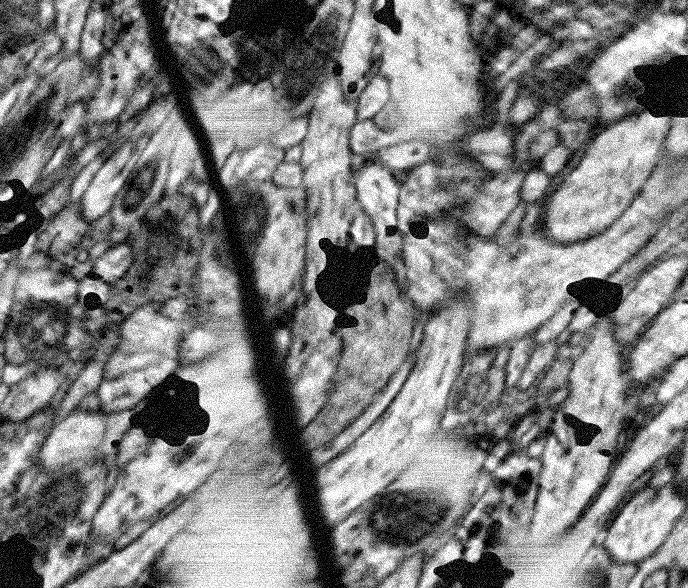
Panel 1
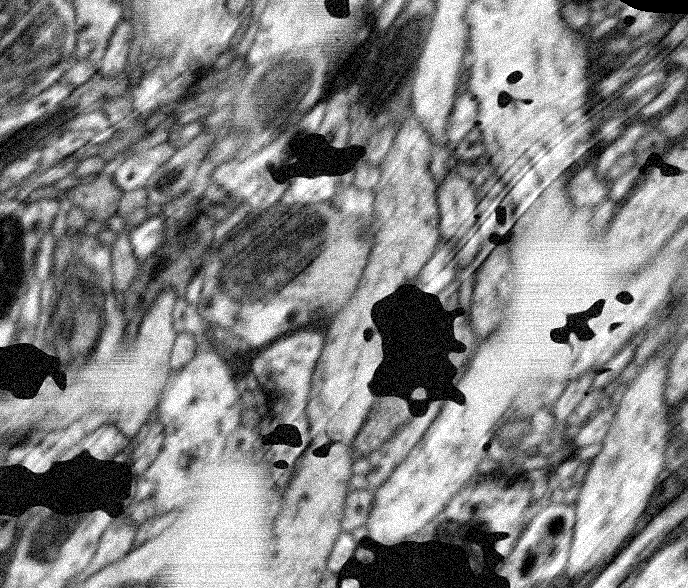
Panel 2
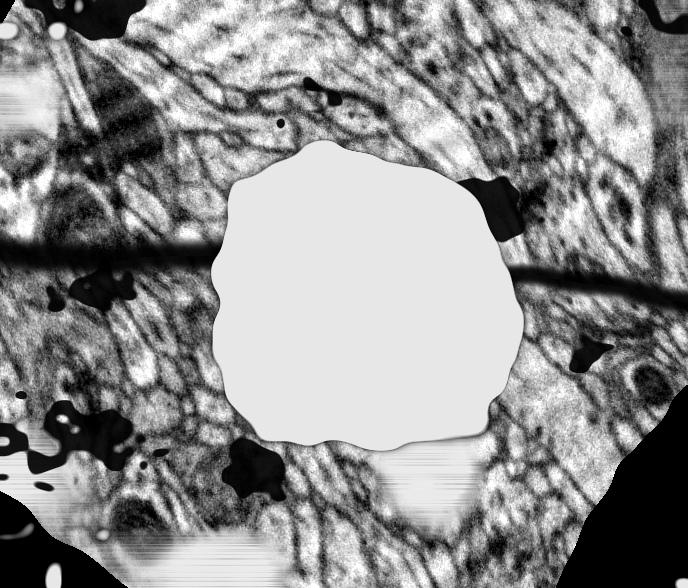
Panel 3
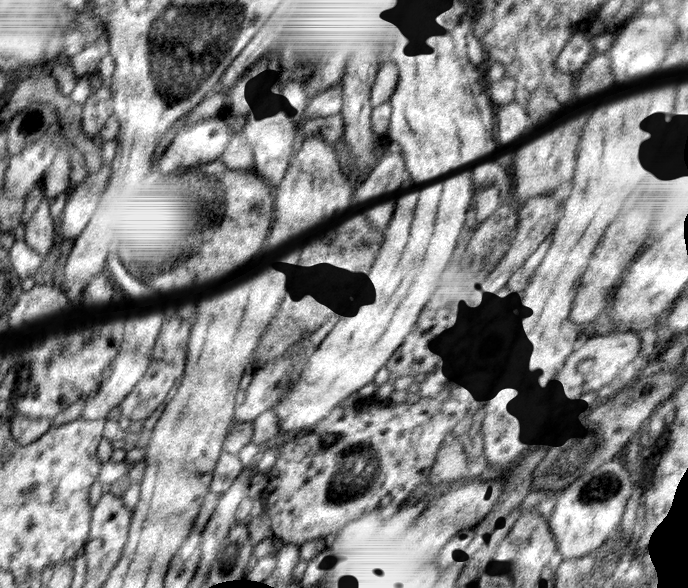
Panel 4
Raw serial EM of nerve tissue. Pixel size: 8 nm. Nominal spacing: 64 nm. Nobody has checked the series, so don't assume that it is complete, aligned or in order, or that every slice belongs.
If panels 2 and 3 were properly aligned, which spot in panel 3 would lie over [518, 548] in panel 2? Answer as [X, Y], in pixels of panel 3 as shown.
[610, 240]

